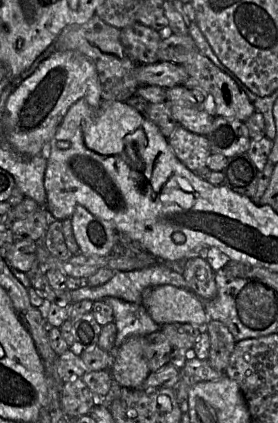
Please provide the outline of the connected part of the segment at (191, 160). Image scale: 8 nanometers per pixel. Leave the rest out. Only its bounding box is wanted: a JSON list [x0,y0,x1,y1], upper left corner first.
[167,125,212,171]

